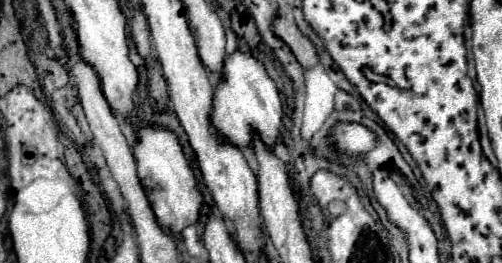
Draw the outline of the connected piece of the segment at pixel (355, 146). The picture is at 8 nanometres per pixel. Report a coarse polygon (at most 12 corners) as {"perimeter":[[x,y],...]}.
{"perimeter":[[338,123],[330,139],[338,151],[362,155],[376,135],[358,123]]}

